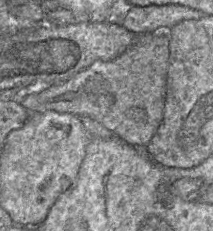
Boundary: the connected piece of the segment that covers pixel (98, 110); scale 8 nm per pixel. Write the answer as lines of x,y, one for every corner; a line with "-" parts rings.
168,31
136,34
135,42
113,60
98,60
63,83
31,93
20,103
31,114
44,111
88,116
128,144
145,148
163,117
169,60

